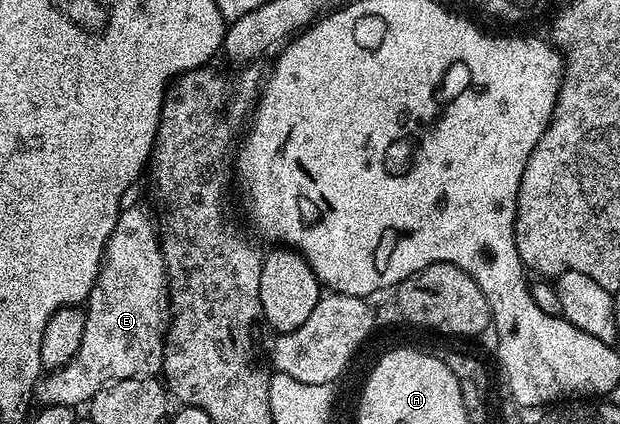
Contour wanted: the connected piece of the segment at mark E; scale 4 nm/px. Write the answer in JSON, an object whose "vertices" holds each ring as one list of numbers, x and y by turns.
{"vertices":[[146,206,125,207,120,210,117,217,117,225,113,225,113,233,107,242,107,248,103,250,103,263,99,266,99,276,93,285,93,289,87,294,85,300,85,310,87,312,87,320,85,321,85,333,81,336,81,349,77,349,77,353,72,359,59,368,57,371,44,374,37,384,37,399,40,404,52,407,53,405,65,405,66,407,78,408,79,403,86,404,92,397,97,394,103,387,108,387,111,383,116,383,122,379,145,379,155,377,162,372,163,369,163,349,165,346,165,324,169,319,169,304,167,301,167,270,165,269,165,261,163,254,159,248,160,228,155,228,155,219,145,209]]}

